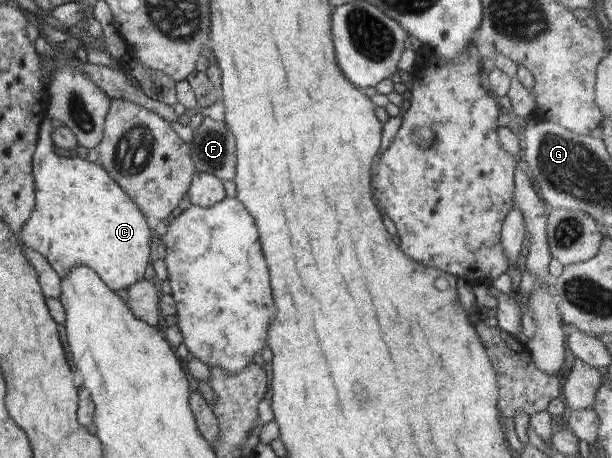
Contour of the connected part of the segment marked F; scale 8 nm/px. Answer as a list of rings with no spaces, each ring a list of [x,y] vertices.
[[[204,117],[200,126],[193,131],[193,139],[188,146],[196,172],[211,174],[221,181],[232,180],[236,176],[236,148],[234,136],[230,136],[226,124]]]

